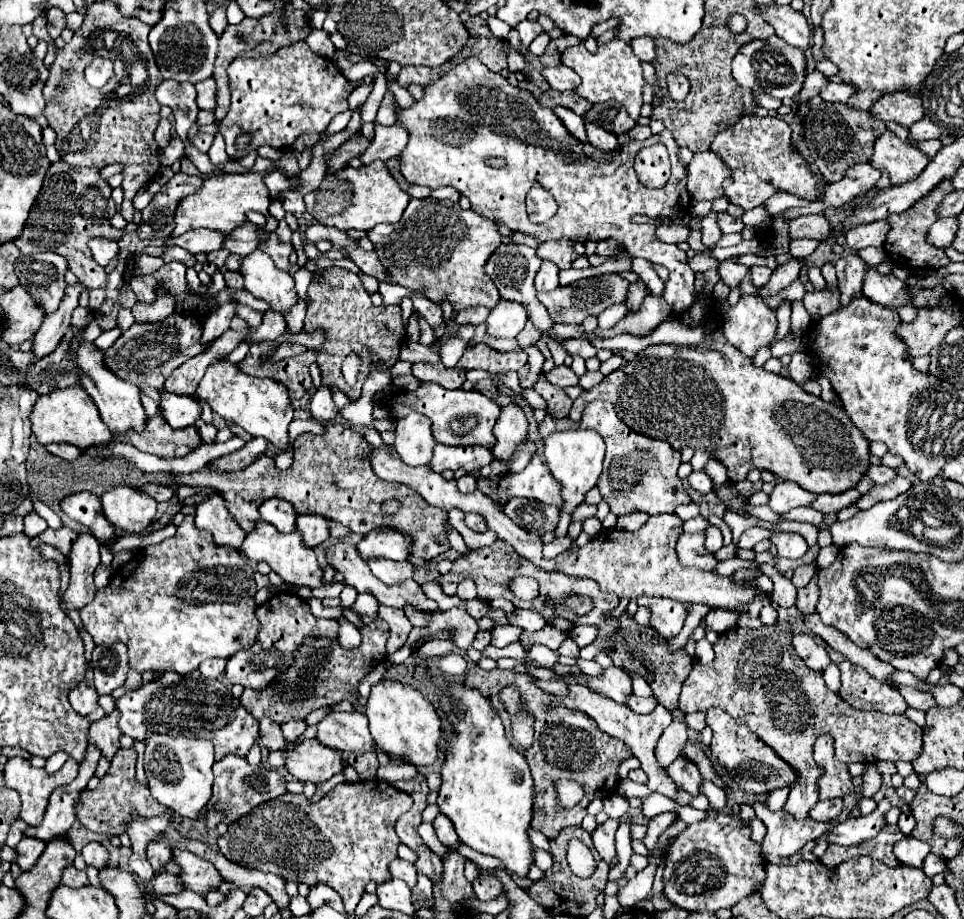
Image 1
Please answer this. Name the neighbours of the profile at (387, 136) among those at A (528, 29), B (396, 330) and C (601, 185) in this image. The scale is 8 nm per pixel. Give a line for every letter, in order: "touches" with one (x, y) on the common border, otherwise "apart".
A: apart
B: apart
C: touches (407, 135)

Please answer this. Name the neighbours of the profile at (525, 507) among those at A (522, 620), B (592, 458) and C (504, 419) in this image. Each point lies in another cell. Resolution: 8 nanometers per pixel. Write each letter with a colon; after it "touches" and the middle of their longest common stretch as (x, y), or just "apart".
A: apart
B: touches (558, 519)
C: apart

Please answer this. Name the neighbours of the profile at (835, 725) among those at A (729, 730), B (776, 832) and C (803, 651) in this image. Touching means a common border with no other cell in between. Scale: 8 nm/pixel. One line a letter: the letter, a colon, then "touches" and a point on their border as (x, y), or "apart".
A: touches (759, 739)
B: touches (793, 816)
C: touches (801, 657)

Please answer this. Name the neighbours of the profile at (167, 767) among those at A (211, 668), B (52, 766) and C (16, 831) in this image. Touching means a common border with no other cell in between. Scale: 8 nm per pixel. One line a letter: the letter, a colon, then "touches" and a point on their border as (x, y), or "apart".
A: apart
B: apart
C: apart

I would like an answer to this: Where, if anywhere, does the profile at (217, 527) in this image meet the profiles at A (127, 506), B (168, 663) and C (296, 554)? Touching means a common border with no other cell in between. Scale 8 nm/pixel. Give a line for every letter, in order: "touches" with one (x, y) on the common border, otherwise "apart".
A: apart
B: touches (212, 536)
C: touches (242, 541)

